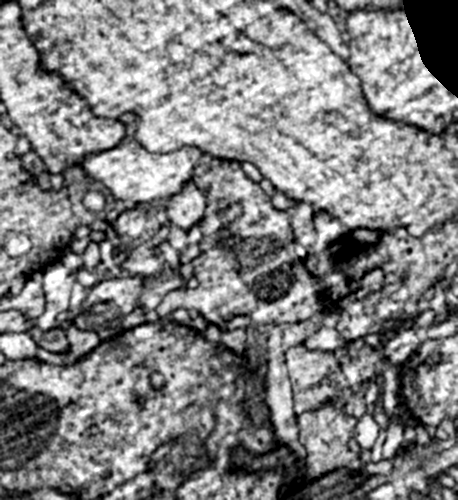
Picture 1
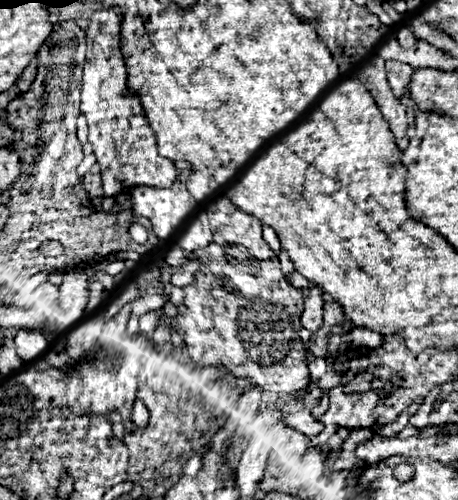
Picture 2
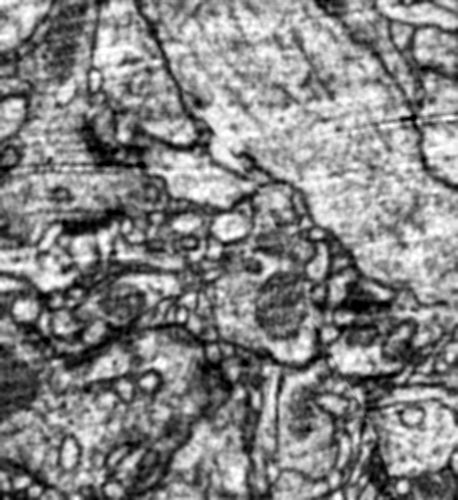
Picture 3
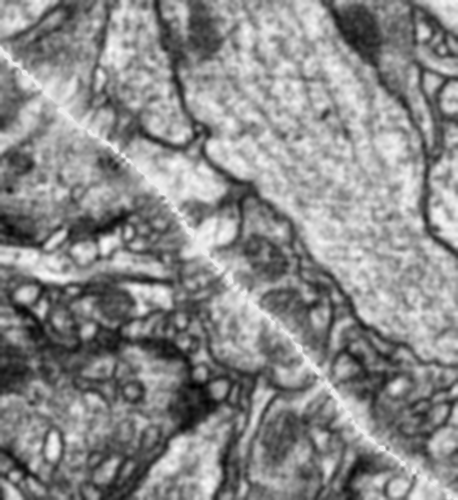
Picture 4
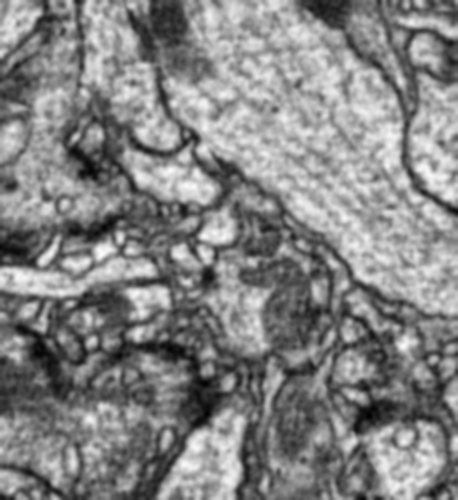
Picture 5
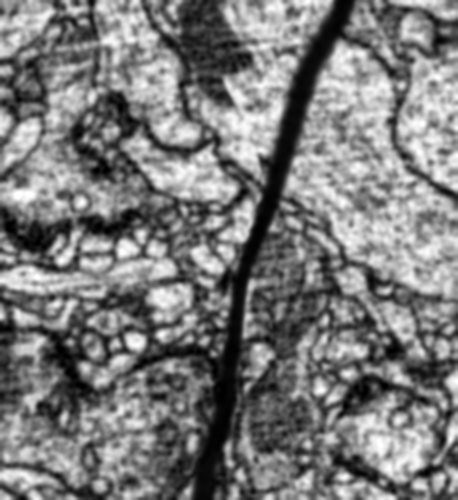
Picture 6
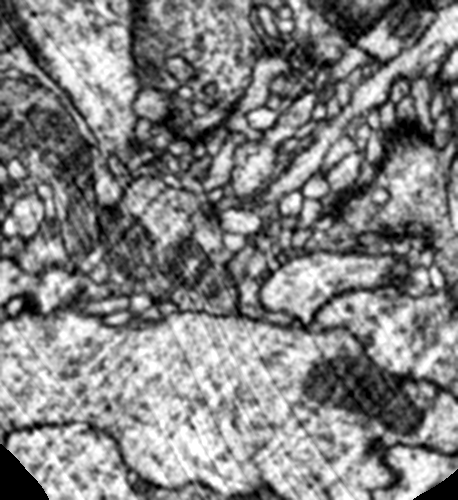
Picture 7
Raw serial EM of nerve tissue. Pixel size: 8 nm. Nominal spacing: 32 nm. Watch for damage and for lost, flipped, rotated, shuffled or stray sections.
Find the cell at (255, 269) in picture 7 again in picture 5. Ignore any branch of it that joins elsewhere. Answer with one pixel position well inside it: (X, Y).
(191, 223)

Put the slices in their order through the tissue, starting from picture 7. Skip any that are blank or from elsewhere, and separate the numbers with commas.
7, 6, 5, 4, 3, 2, 1

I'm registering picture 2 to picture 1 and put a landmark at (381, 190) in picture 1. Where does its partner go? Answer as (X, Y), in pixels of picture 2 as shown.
(391, 293)

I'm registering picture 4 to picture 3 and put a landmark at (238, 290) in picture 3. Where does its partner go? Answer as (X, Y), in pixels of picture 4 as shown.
(239, 310)

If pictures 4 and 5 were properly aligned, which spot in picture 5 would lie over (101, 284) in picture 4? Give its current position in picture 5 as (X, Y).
(98, 292)

